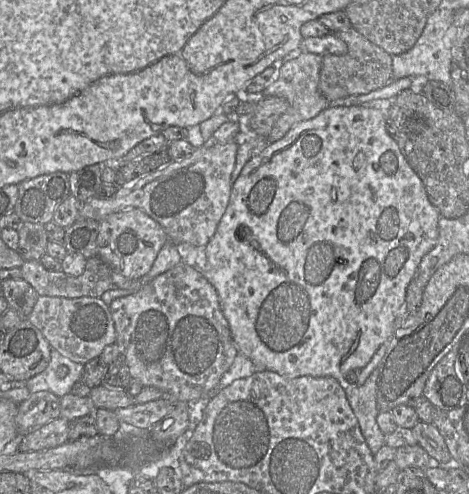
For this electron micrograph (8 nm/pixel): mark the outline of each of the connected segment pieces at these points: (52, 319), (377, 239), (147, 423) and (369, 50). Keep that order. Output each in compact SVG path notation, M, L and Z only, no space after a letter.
M39 295L28 320L42 332L52 348L77 363L87 363L100 356L105 346L116 343L116 330L109 305L101 298Z
M329 106L314 118L295 124L281 139L269 144L262 151L253 155L245 164L240 175L232 185L228 206L217 226L216 232L206 246L204 276L214 286L219 295L222 312L229 323L233 340L239 352L254 363L257 367L257 371L273 371L285 377L309 375L331 376L335 379L344 378L348 371L361 369L367 365L377 349L390 338L399 308L405 303L407 288L415 277L422 258L438 241L438 222L440 216L438 210L429 201L421 179L412 169L395 140L388 133L385 113L382 110L366 106Z
M160 398L142 404L135 403L130 407L116 409L114 412L120 422L148 431L171 412L174 404L167 398Z
M349 27L345 30L341 30L338 32L330 32L336 34L340 39L342 39L348 46L348 51L344 55L334 55L334 54L327 54L322 57L322 64L321 64L321 70L320 70L320 79L319 79L319 91L320 93L329 101L335 101L339 100L348 96L354 96L354 95L361 95L361 94L367 94L373 90L379 89L383 86L385 86L387 83L389 83L392 79L392 55L387 53L385 50L377 46L376 44L372 43L370 40L368 40L366 37L364 37L361 33L359 33L356 29L353 27Z

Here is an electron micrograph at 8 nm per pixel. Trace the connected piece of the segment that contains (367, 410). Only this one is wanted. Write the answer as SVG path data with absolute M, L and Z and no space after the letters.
M382 360L362 385L350 384L347 388L343 388L347 401L358 420L362 435L373 455L385 444L384 434L376 422L377 380L381 362Z

